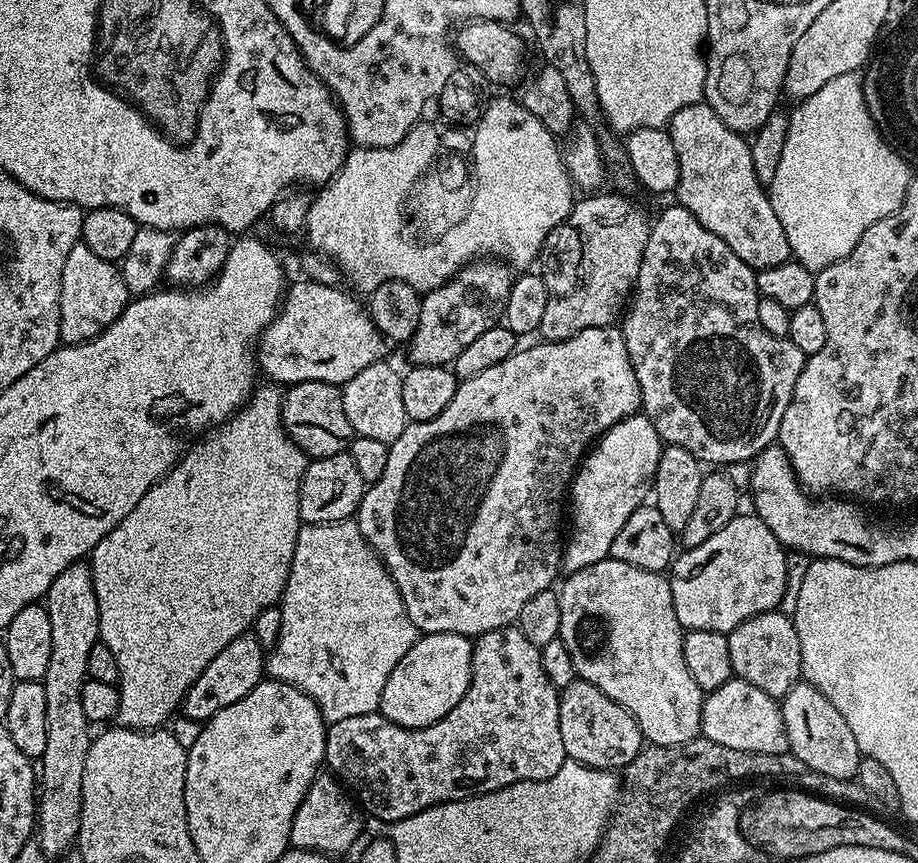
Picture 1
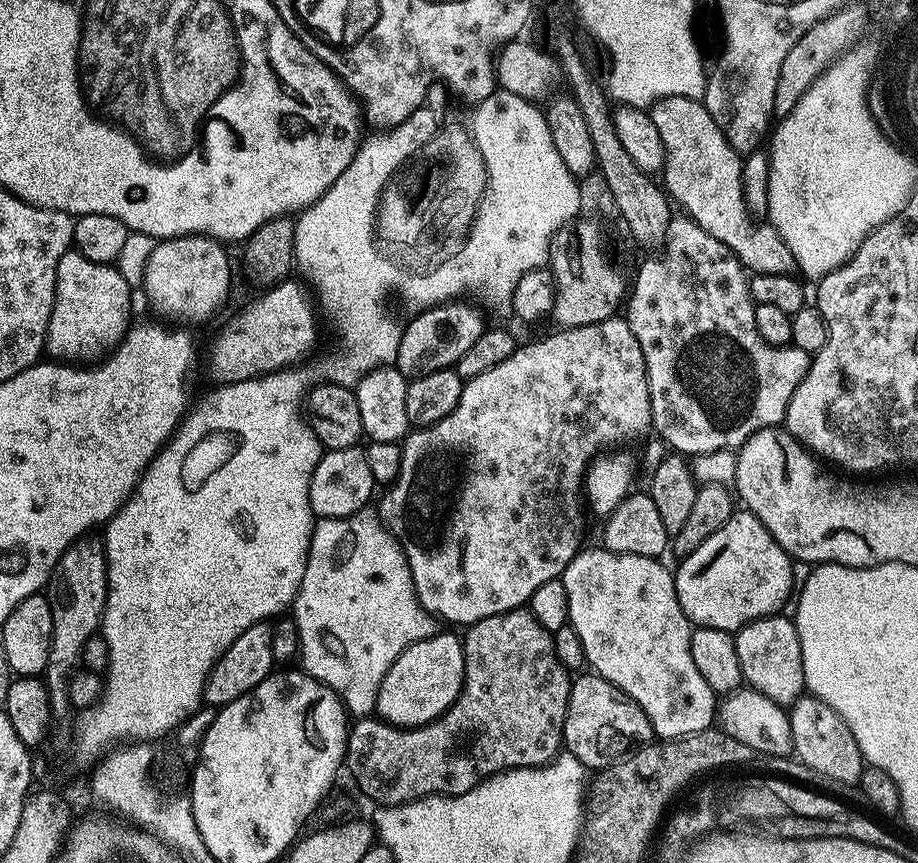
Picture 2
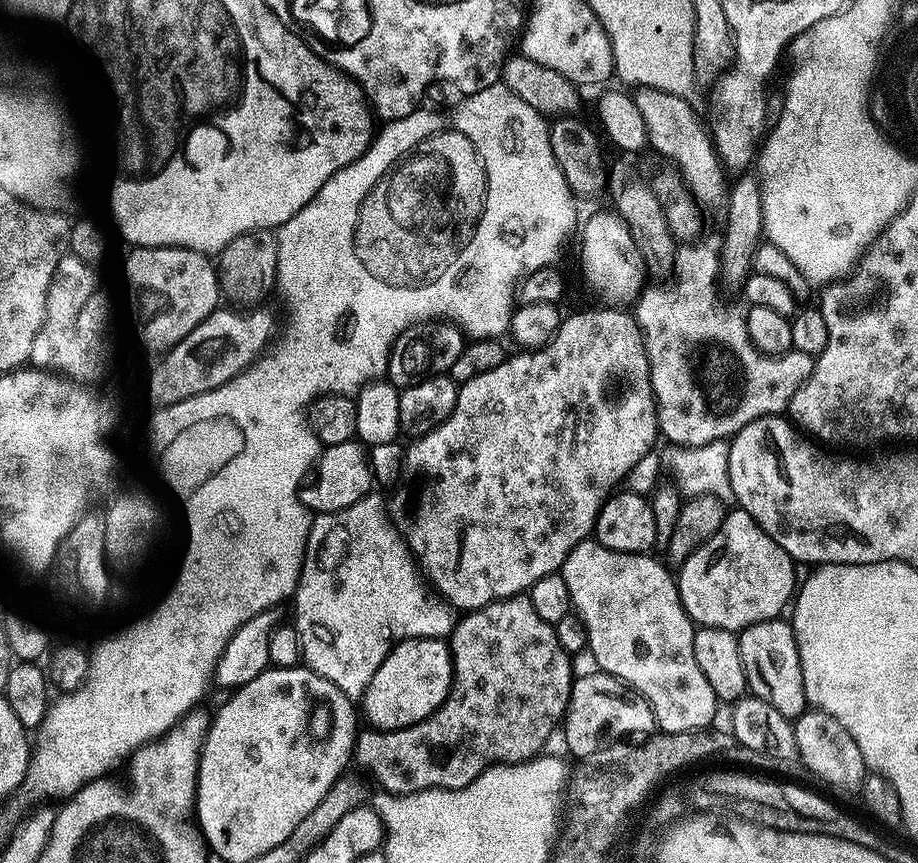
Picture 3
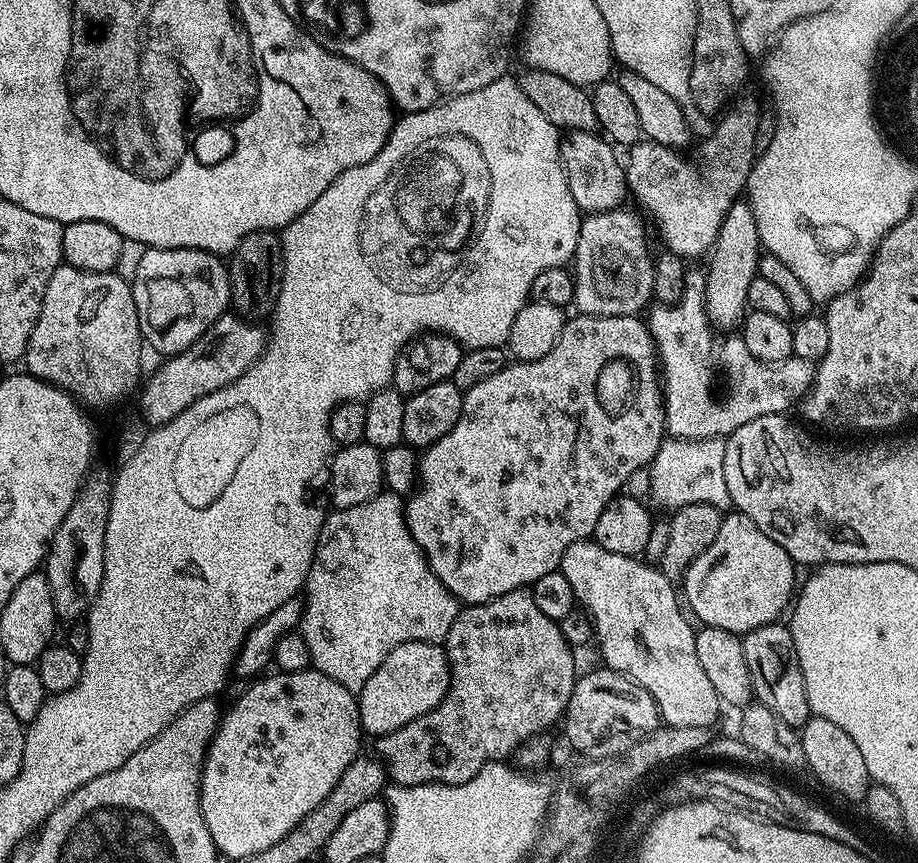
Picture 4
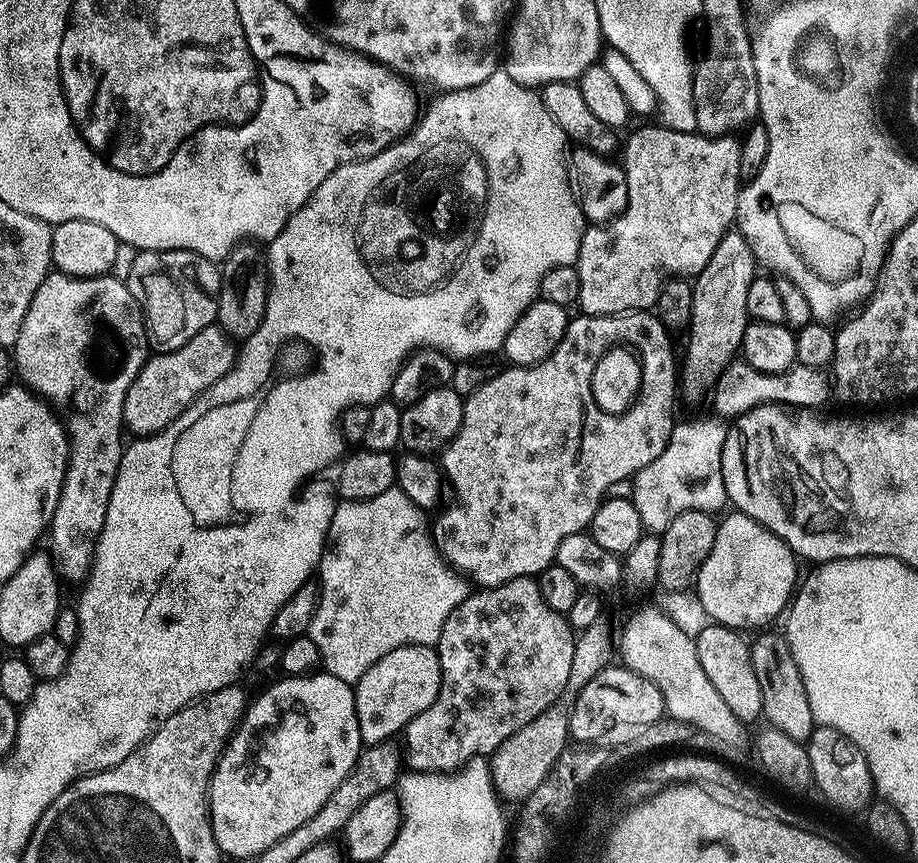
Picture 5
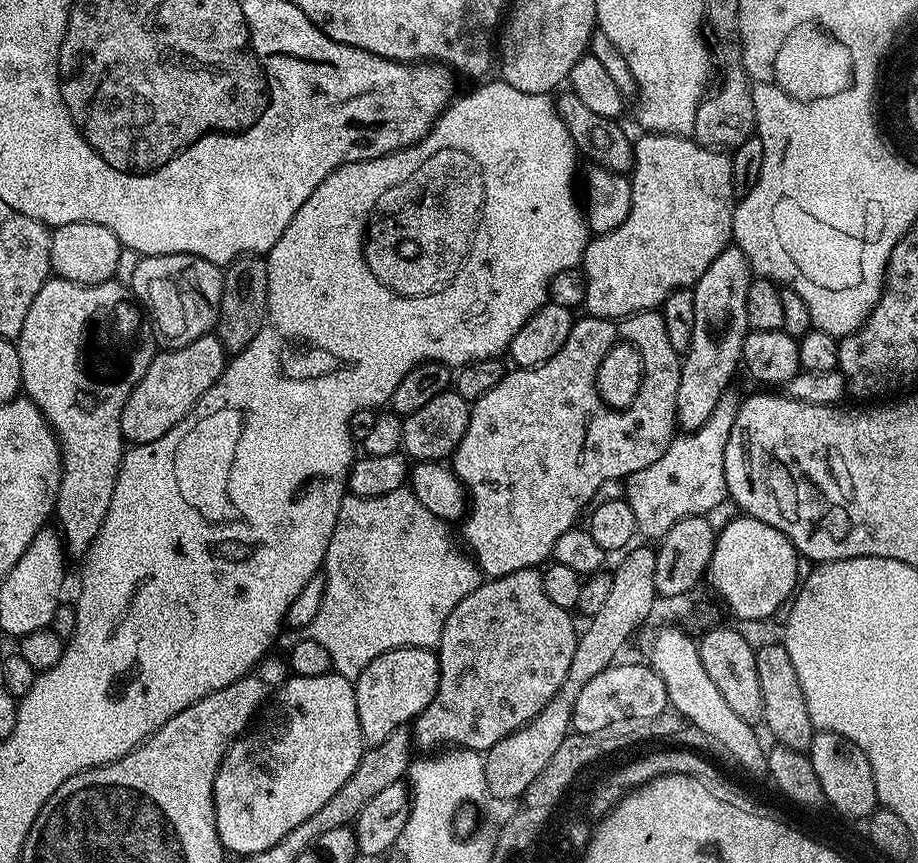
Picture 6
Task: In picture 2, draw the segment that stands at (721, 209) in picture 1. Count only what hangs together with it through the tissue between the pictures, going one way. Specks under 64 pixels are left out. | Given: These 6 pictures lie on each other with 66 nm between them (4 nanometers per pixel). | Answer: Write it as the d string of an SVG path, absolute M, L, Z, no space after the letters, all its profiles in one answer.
M668 96L651 109L654 126L658 126L658 134L662 134L667 167L673 168L672 177L666 183L667 195L677 205L680 203L684 207L681 209L694 223L702 226L706 234L714 234L718 242L726 244L749 273L793 275L797 266L794 254L790 254L790 246L782 242L778 230L771 222L755 224L751 220L753 217L744 200L743 187L736 186L729 200L700 200L700 180L707 176L720 176L724 168L728 168L729 178L736 182L740 179L742 169L741 153L732 149L730 142L724 137L724 131L718 126L715 115L700 116L700 106L700 100Z

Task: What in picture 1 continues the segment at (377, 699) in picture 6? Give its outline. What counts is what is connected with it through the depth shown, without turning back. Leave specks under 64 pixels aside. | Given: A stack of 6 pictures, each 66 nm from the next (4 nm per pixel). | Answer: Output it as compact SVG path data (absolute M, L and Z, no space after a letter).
M429 632L421 635L402 654L402 662L390 670L386 686L382 686L379 713L400 728L428 728L434 722L446 718L462 694L470 686L472 677L473 641L453 632Z

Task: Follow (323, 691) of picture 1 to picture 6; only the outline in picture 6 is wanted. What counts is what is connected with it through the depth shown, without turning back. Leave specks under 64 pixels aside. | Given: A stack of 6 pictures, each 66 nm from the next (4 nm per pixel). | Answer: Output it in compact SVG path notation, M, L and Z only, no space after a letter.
M405 486L394 490L394 494L386 494L378 498L362 498L361 496L345 495L342 506L338 510L338 522L334 522L334 534L330 538L330 546L324 555L324 567L322 569L326 578L326 590L322 594L322 606L318 610L318 618L314 618L310 629L311 639L322 642L326 654L330 654L332 666L335 671L340 672L350 681L355 681L357 676L378 658L378 654L386 654L395 648L407 648L415 646L418 648L435 649L442 638L442 626L446 626L446 618L450 618L450 610L462 602L466 594L470 594L482 583L482 573L471 559L462 557L456 553L452 540L448 537L445 521L440 520L412 492L411 487Z

